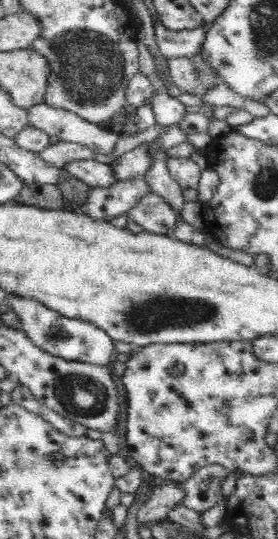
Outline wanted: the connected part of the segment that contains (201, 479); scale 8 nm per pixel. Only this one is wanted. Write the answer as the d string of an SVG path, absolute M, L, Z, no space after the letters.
M218 464L196 470L180 484L184 493L182 505L201 514L213 508L222 499L221 485L229 474Z

